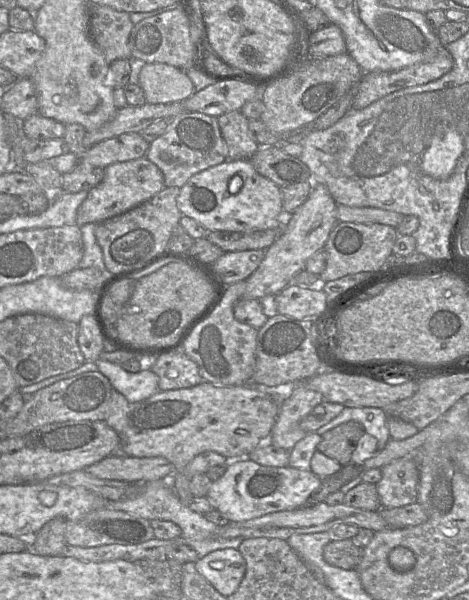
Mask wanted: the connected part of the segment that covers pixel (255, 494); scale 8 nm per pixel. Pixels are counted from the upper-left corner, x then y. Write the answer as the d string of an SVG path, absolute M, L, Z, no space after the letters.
M239 458L229 460L225 473L211 484L206 497L213 509L221 512L230 522L238 522L303 507L322 481L313 472L291 466L263 466L248 458Z

